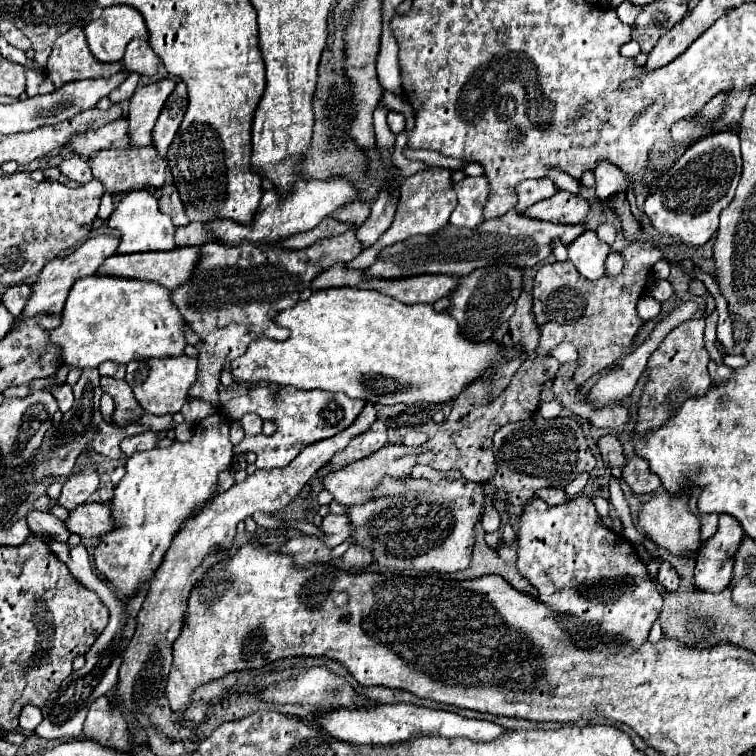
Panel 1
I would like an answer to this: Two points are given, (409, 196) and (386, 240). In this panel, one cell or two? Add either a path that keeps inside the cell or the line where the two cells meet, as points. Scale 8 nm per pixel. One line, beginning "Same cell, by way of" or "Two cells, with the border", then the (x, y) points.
Same cell, by way of (387, 240)

